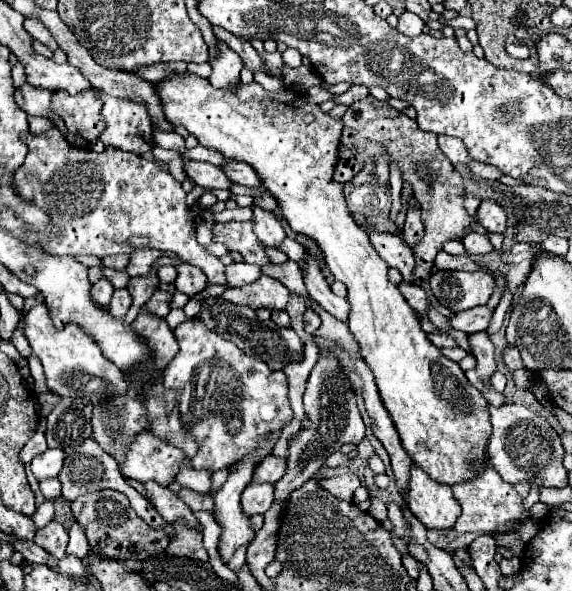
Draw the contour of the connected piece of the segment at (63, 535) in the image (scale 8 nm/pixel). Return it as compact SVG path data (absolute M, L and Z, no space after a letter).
M51 520L45 528L37 530L33 542L37 546L45 548L51 556L63 558L65 556L65 548L67 548L67 530L59 522Z

